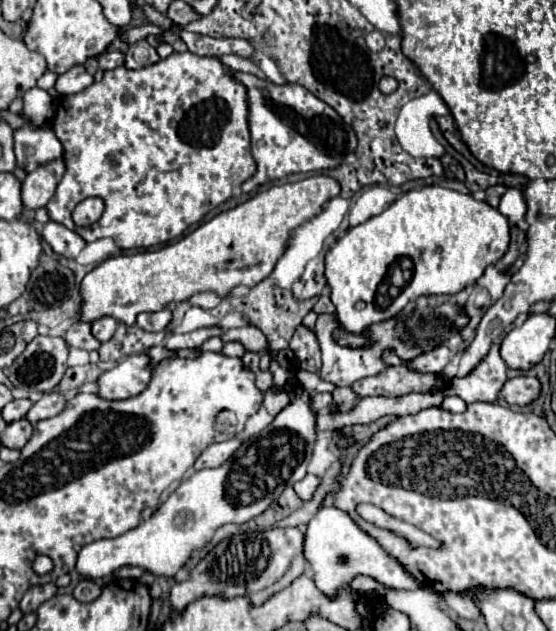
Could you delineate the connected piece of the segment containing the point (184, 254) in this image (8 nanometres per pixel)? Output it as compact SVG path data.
M327 175L273 185L235 209L219 213L175 243L155 251L109 257L81 281L79 319L93 323L109 315L125 325L135 325L135 317L141 311L161 311L169 303L187 301L197 293L211 291L219 297L227 297L237 285L255 287L281 259L291 231L319 215L323 205L337 197L339 191L339 183Z

